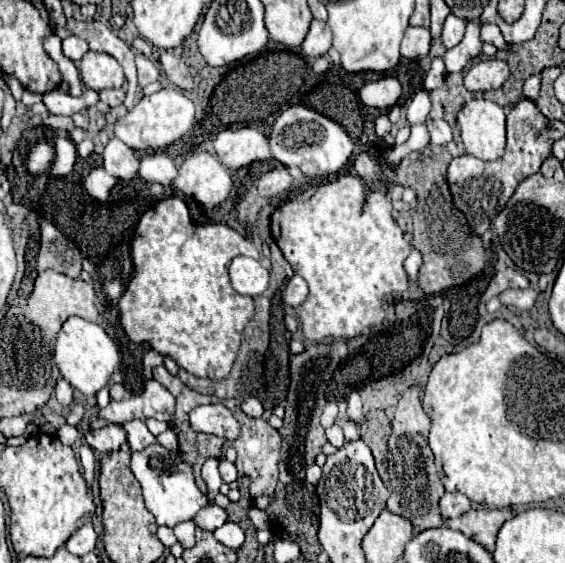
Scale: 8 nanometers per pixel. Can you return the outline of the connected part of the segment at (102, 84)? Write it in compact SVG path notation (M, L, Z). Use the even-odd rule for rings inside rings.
M87 51L81 59L79 71L81 71L81 79L85 87L93 91L111 89L111 87L119 89L125 83L123 67L117 63L117 59L113 59L107 53Z

